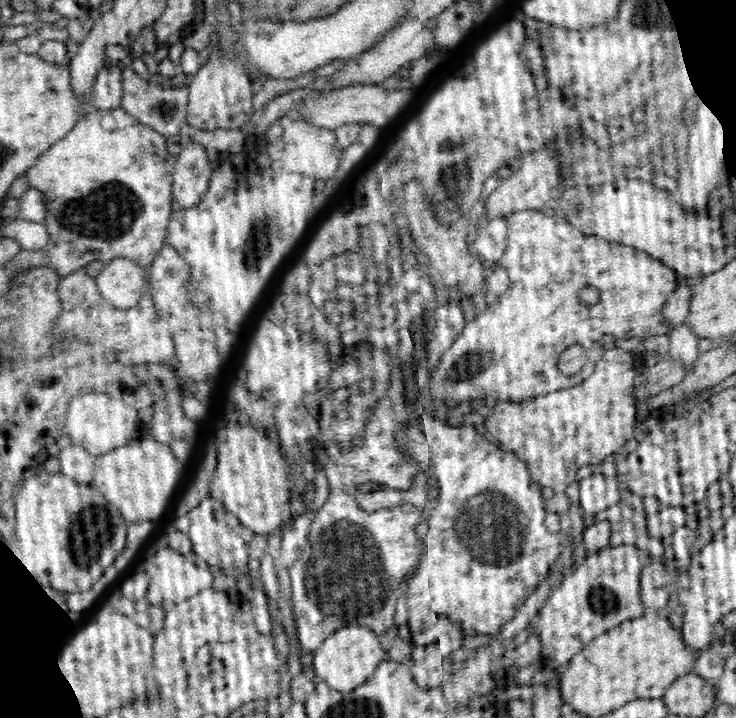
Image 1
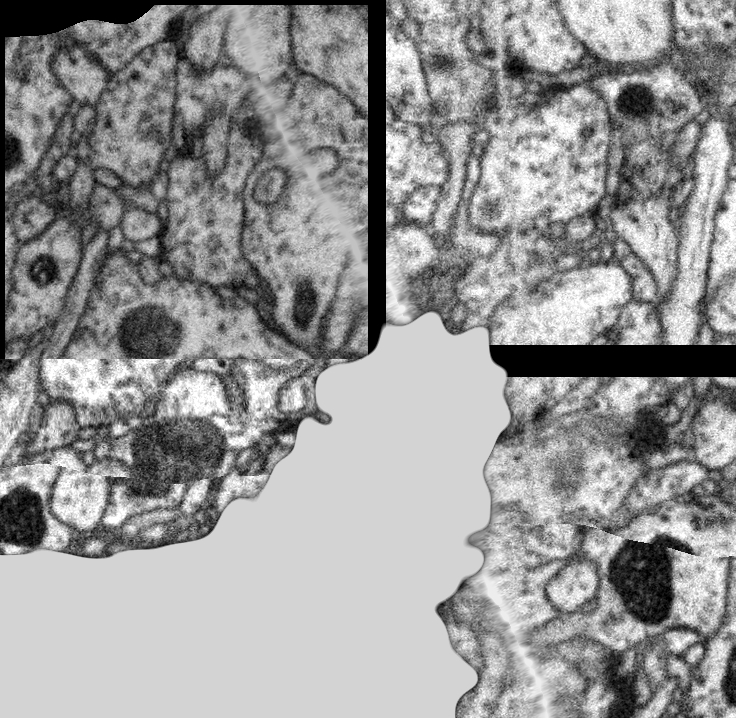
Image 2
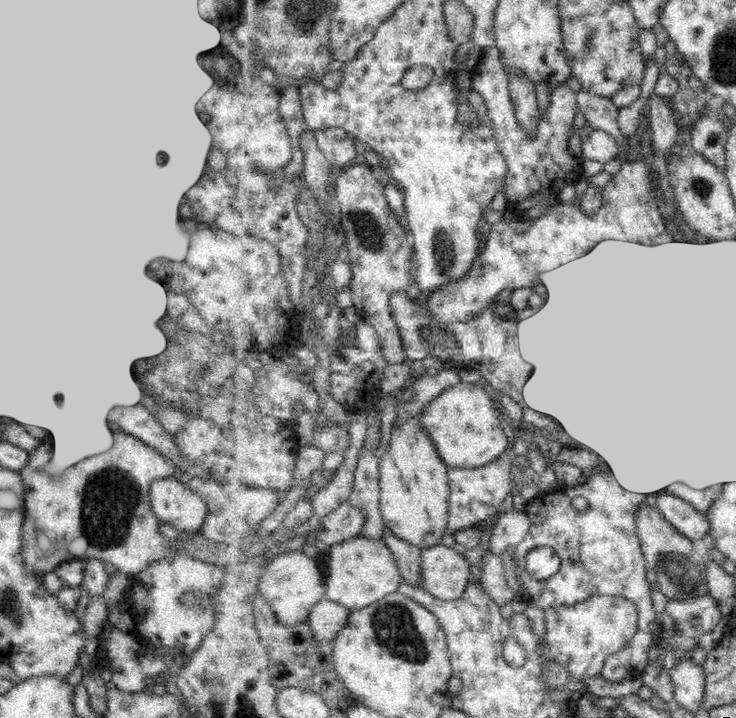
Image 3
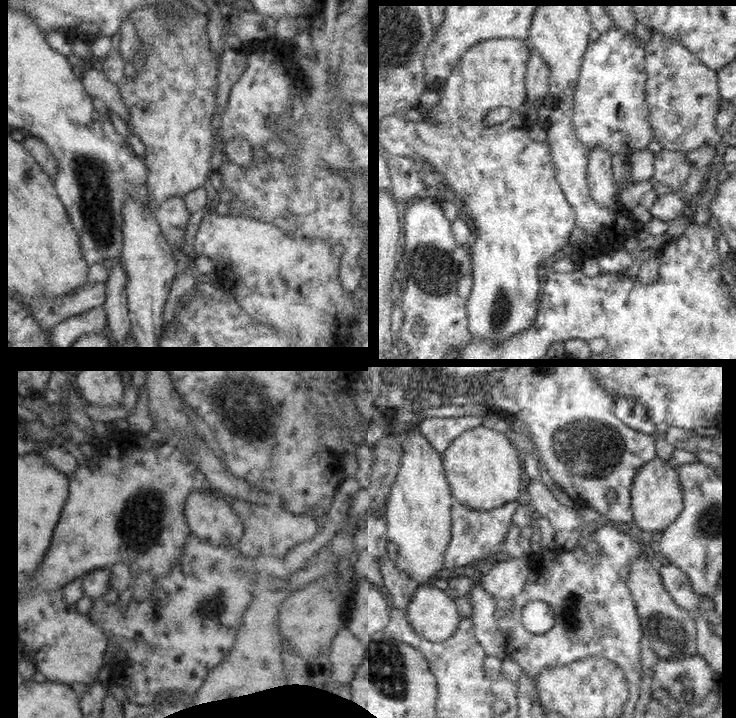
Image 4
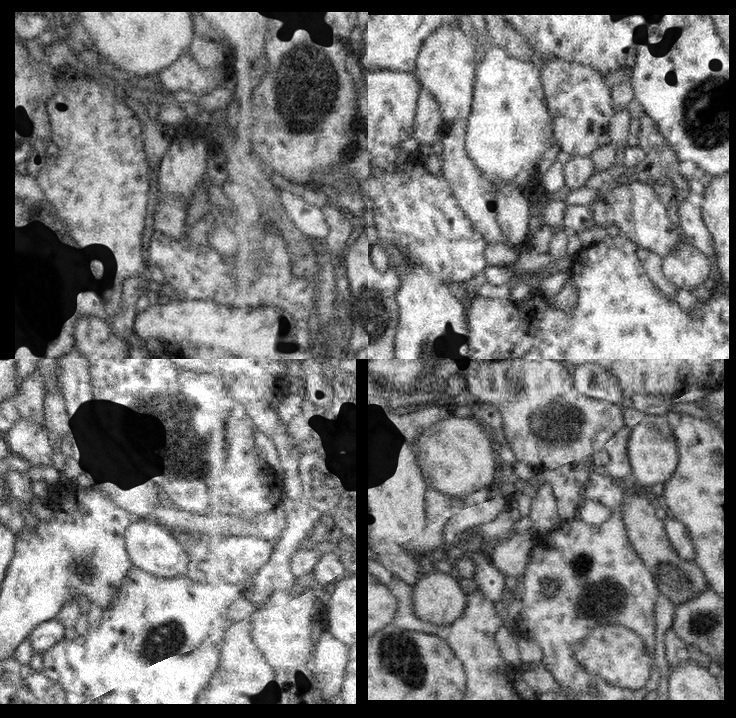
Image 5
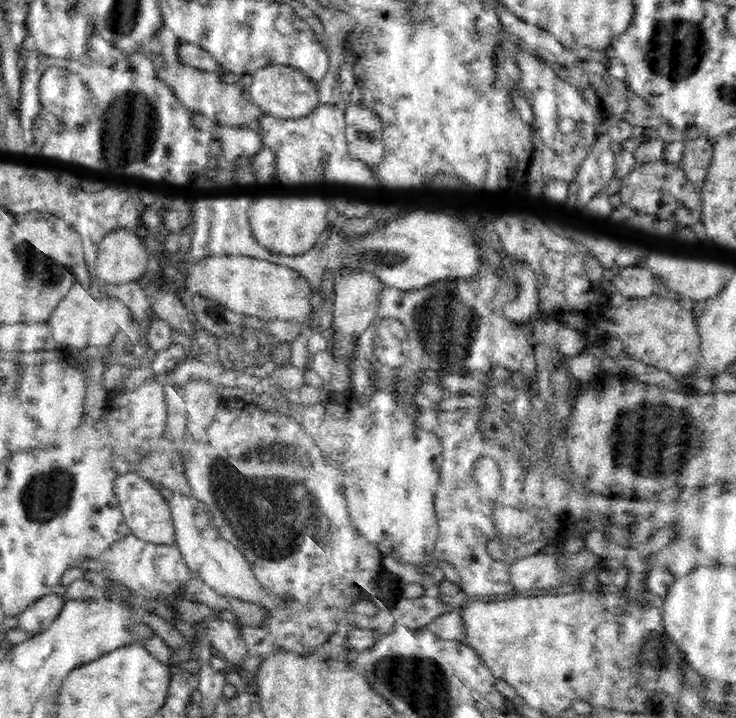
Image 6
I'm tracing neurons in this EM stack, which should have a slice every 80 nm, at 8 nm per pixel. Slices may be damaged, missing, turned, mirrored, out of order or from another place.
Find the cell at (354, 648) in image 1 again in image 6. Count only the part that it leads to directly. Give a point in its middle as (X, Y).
(283, 90)

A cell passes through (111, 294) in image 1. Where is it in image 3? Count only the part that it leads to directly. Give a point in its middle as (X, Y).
(176, 506)

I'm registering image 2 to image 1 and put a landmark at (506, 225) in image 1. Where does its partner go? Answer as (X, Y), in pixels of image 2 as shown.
(434, 181)

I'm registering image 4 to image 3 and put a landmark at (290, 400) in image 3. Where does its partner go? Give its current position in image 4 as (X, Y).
(337, 431)

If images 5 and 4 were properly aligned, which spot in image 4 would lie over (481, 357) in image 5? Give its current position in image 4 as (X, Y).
(554, 334)

